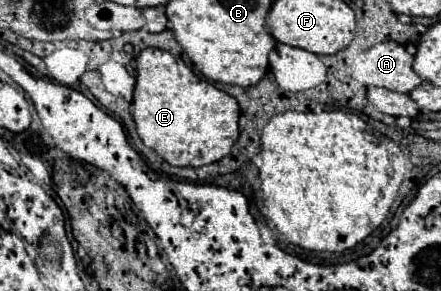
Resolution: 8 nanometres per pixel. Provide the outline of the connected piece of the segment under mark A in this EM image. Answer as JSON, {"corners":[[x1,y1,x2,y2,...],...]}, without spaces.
{"corners":[[381,42,359,54,351,64,353,78,363,86,381,86,409,94,423,80,413,72,413,56,399,42]]}

